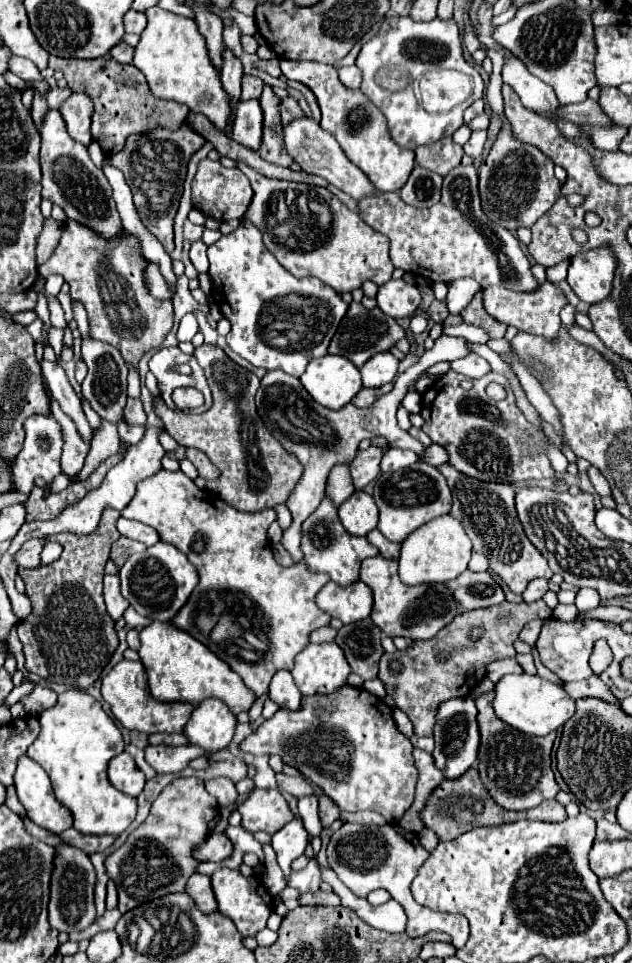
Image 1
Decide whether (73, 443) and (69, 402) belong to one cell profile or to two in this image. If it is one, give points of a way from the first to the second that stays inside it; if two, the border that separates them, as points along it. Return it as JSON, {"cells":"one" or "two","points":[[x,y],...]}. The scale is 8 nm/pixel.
{"cells":"two","points":[[43,378],[46,380],[52,396],[60,404],[62,411],[74,421],[82,437],[86,441],[91,442]]}

